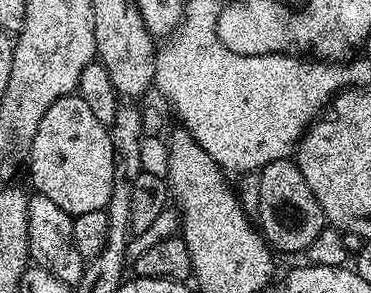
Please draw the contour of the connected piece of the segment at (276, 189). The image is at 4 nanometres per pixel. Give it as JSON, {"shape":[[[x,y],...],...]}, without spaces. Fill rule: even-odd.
{"shape":[[[287,158],[265,164],[257,173],[258,179],[258,220],[257,227],[271,249],[279,248],[282,252],[305,253],[316,242],[316,234],[327,227],[328,221],[324,210],[320,210],[320,202],[316,202],[316,194],[308,182],[304,182],[304,174],[300,174],[297,163]]]}

